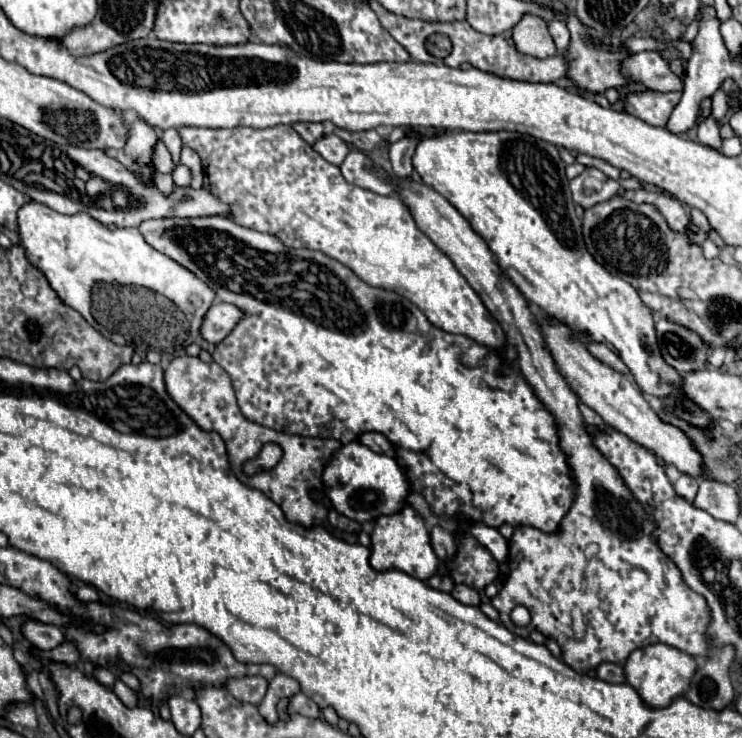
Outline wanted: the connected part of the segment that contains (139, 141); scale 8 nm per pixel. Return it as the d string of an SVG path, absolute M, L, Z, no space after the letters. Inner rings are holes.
M136 119L136 123L128 125L130 137L124 149L108 149L106 153L114 159L118 159L122 165L126 165L130 171L136 171L142 181L148 181L152 177L152 153L154 145L158 141L156 131L142 119Z

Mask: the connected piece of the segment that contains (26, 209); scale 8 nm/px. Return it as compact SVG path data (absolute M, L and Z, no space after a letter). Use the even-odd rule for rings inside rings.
M28 201L18 211L18 245L24 247L28 261L48 279L48 285L58 297L72 309L76 309L96 331L118 343L118 333L126 343L138 343L146 349L184 355L184 349L198 341L202 317L214 301L214 291L194 277L188 269L182 269L176 261L170 261L164 253L146 245L138 229L108 229L88 213L62 215L44 203Z

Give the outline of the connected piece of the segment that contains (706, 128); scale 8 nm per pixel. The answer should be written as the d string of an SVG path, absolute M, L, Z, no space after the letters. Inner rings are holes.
M712 115L700 121L700 125L698 125L698 141L702 145L710 145L714 149L720 149L720 143L722 143L722 139L720 139L720 127L714 121Z

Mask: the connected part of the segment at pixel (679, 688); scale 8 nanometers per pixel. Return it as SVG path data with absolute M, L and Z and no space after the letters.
M648 645L644 649L636 649L624 667L624 675L626 675L626 683L630 687L634 687L638 691L638 695L642 697L642 701L648 707L668 707L674 699L682 697L690 685L690 679L696 671L696 661L694 657L668 647L668 645Z

